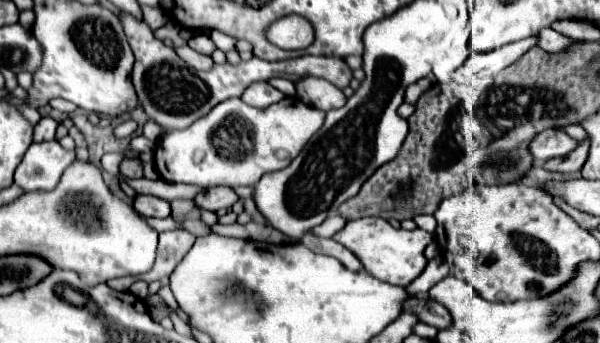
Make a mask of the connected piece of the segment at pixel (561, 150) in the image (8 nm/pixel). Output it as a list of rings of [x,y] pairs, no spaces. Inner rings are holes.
[[[544,130],[540,132],[532,142],[532,154],[536,162],[546,162],[550,158],[568,156],[572,150],[576,150],[580,142],[570,138],[562,130]]]

